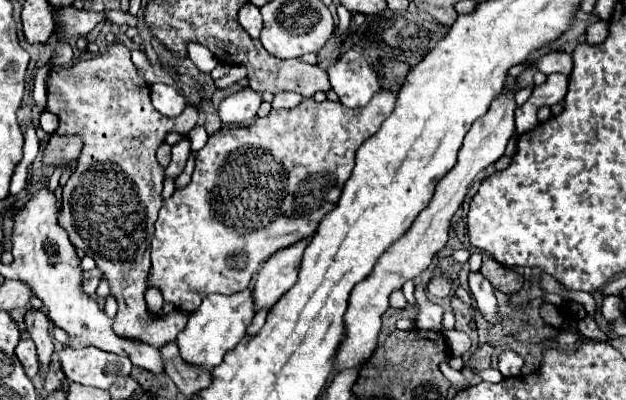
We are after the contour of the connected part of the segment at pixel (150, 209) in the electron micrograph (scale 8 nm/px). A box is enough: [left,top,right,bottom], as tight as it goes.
[47,43,199,349]

